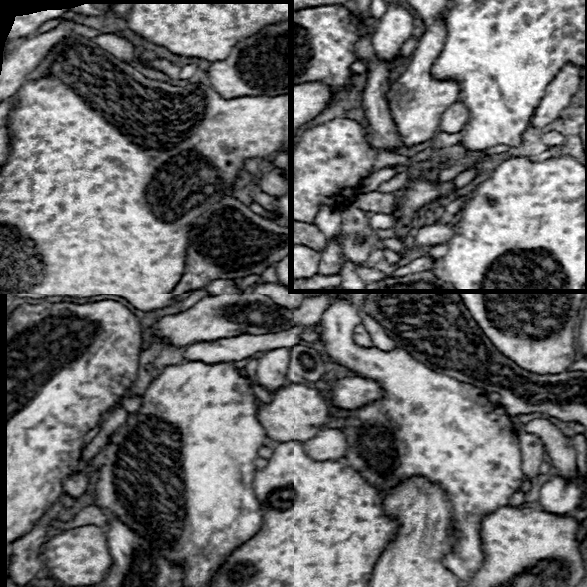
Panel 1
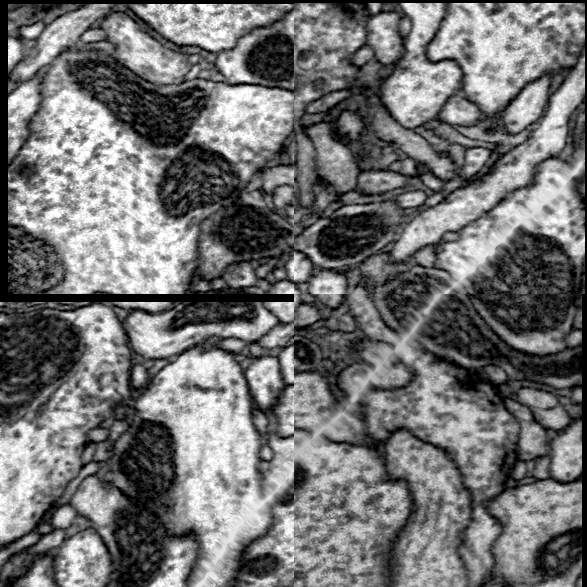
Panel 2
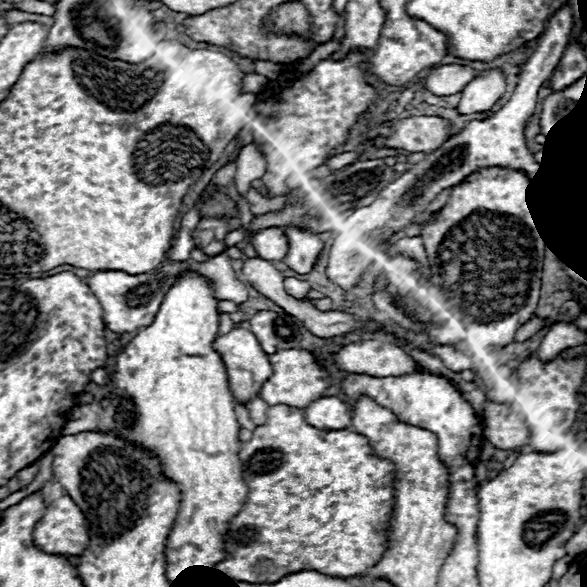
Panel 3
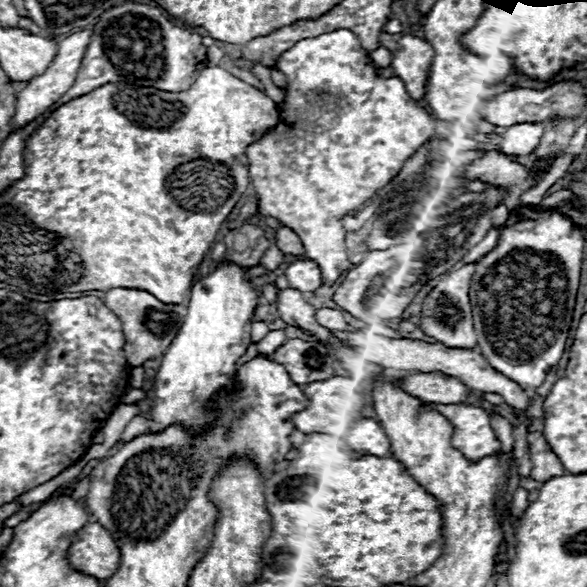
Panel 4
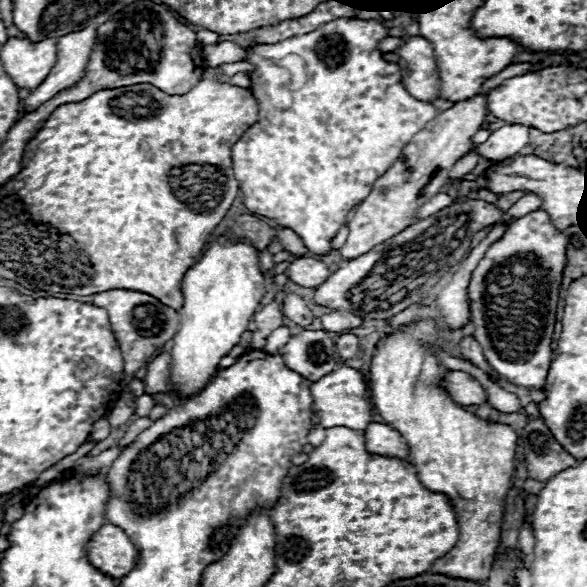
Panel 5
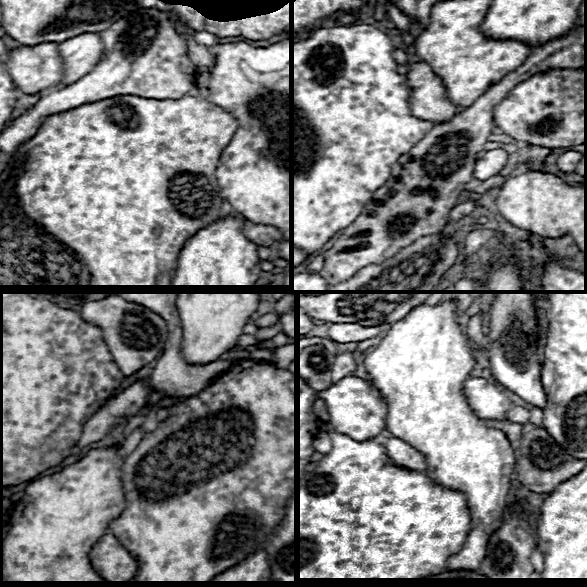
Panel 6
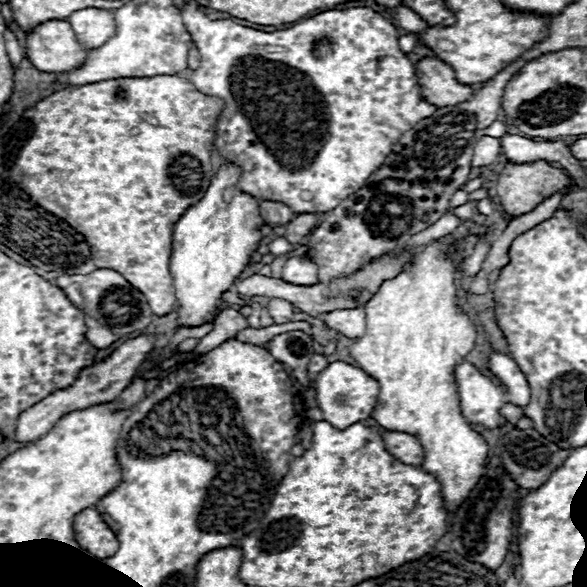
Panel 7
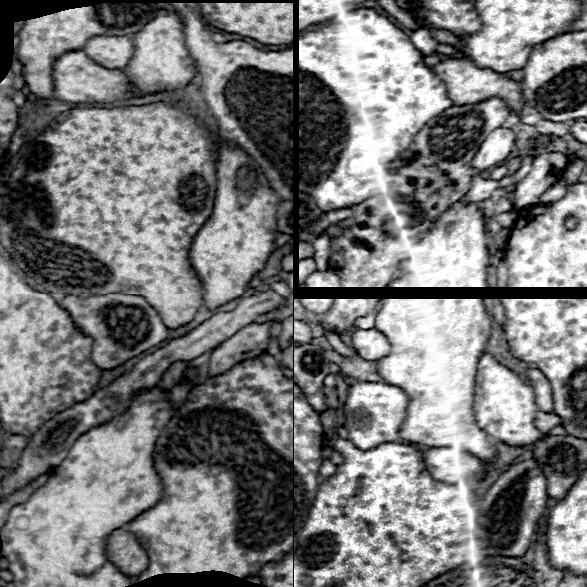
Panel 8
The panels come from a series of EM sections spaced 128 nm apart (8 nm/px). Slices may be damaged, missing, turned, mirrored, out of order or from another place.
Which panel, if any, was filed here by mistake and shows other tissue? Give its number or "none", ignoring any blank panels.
none

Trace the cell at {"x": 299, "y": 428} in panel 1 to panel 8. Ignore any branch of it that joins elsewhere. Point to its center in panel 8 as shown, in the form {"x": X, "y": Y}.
{"x": 375, "y": 413}

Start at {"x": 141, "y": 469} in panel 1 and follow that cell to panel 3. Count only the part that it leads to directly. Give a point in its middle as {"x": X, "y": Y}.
{"x": 170, "y": 392}

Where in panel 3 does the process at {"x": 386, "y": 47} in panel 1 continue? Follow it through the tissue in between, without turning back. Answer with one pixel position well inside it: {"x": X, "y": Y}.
{"x": 364, "y": 17}

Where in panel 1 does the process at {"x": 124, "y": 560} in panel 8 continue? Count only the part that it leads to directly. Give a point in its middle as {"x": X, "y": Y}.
{"x": 79, "y": 557}

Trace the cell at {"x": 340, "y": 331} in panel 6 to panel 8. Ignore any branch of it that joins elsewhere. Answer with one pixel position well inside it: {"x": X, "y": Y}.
{"x": 372, "y": 345}

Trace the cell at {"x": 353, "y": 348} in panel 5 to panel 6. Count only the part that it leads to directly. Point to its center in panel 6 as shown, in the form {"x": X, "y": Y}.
{"x": 344, "y": 366}

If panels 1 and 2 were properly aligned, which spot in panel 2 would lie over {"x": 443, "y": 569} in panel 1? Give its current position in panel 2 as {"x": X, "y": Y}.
{"x": 447, "y": 546}

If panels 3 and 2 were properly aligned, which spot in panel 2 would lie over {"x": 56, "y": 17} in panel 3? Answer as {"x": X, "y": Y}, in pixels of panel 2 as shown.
{"x": 88, "y": 46}

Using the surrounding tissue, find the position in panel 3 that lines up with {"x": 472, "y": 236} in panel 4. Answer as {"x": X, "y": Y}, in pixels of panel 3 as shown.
{"x": 432, "y": 205}

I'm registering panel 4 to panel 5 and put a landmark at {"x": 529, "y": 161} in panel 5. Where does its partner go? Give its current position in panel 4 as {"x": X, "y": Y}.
{"x": 535, "y": 167}

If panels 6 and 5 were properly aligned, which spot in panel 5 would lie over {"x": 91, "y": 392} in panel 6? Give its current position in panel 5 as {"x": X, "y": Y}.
{"x": 94, "y": 384}

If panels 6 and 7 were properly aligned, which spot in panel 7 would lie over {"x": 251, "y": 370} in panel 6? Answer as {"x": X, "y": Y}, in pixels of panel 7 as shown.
{"x": 236, "y": 349}

